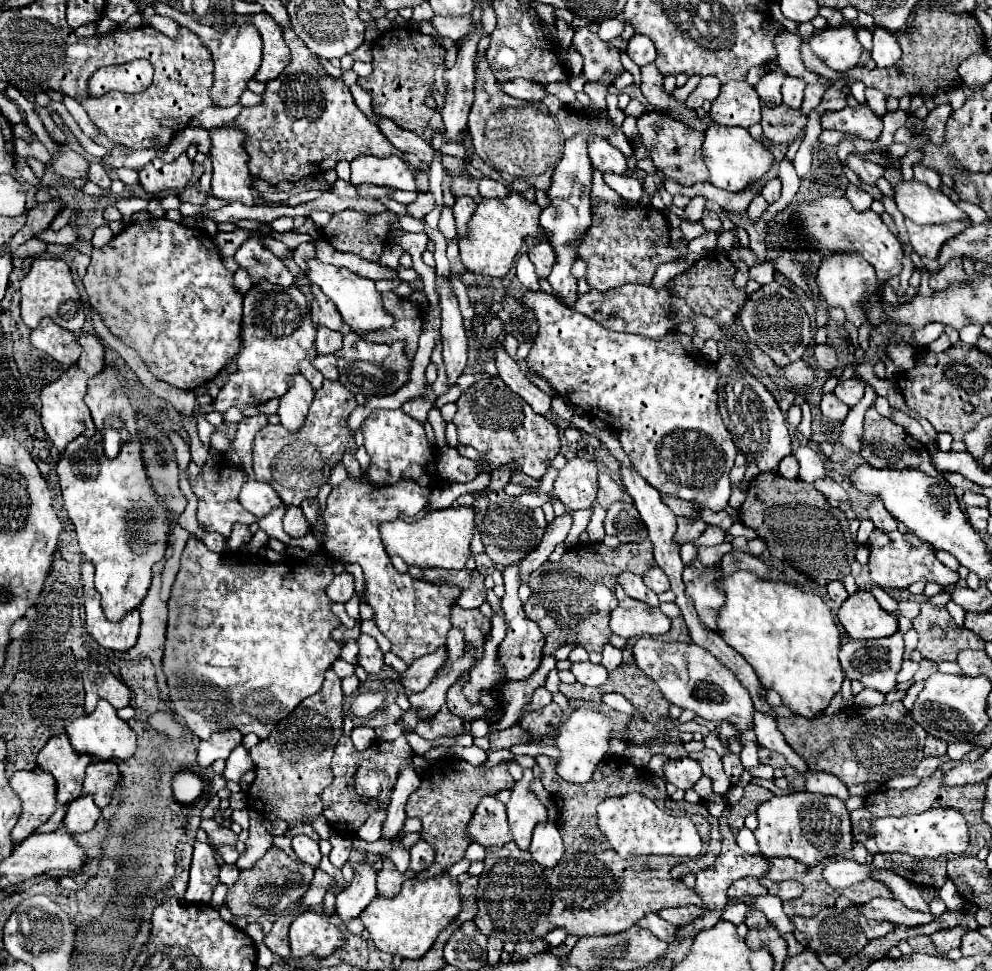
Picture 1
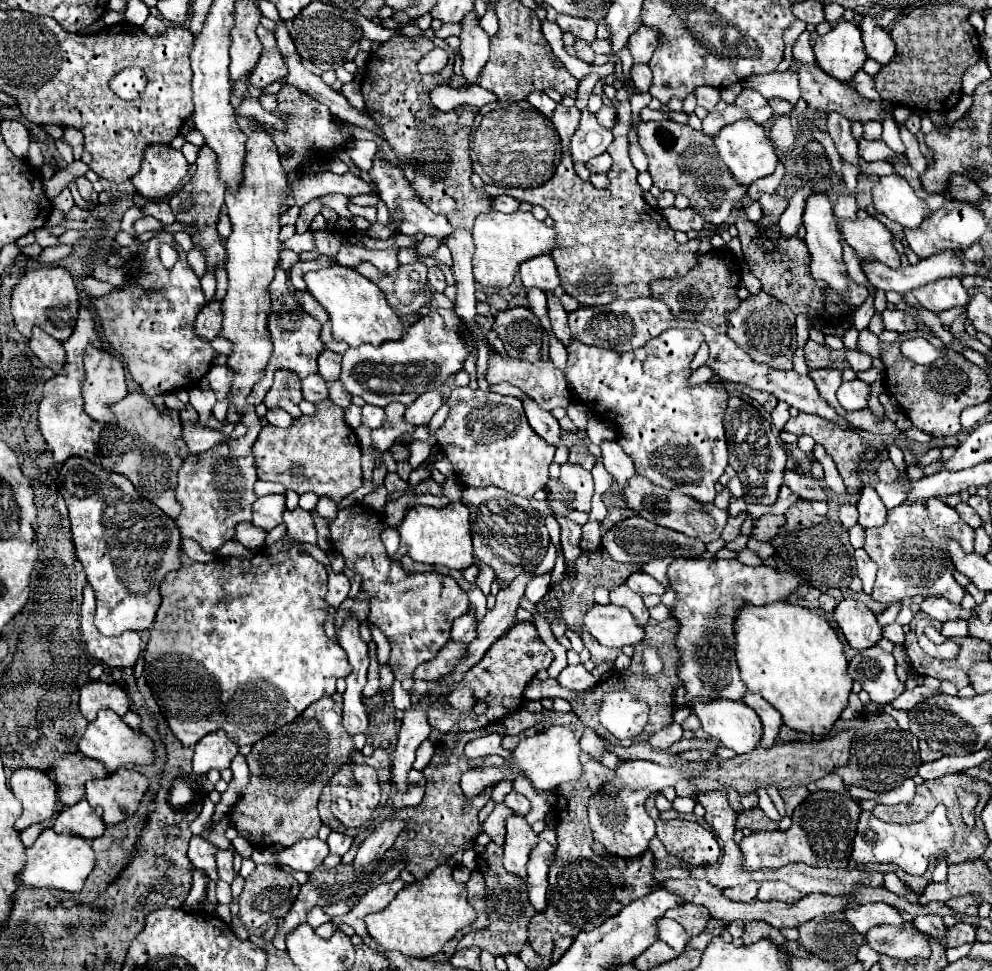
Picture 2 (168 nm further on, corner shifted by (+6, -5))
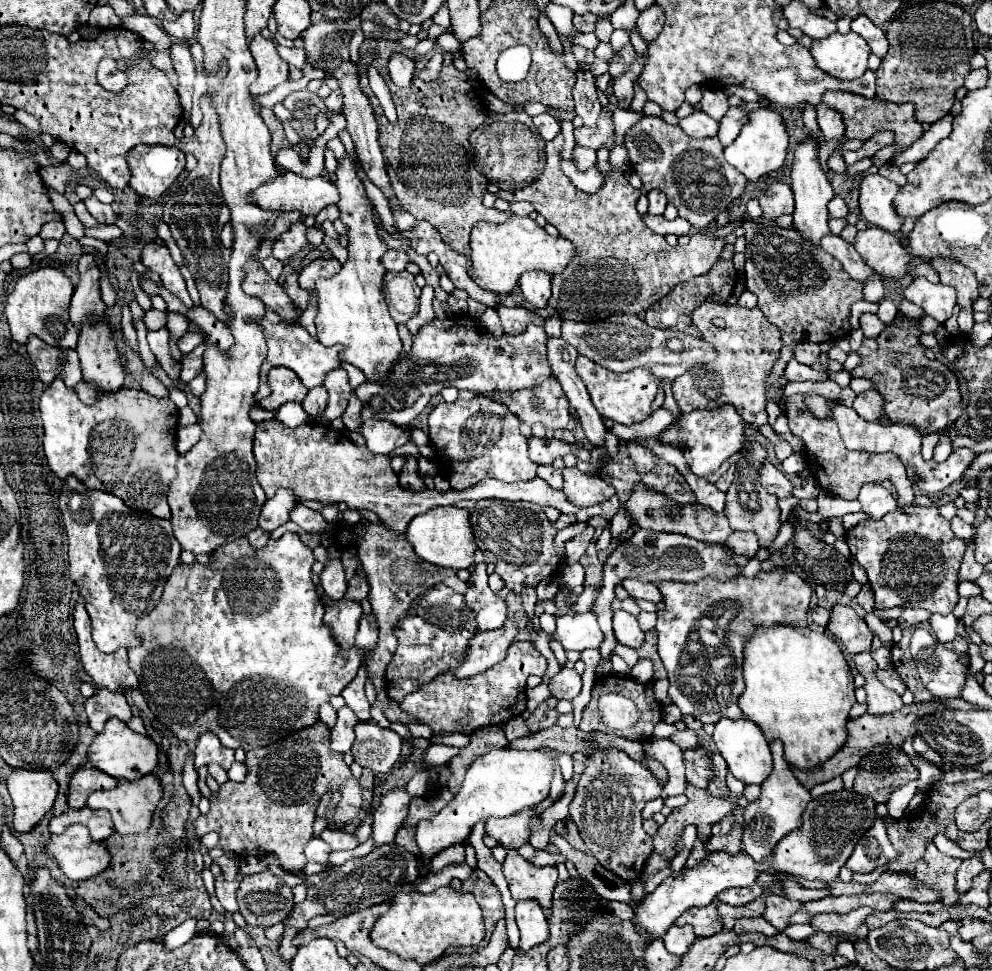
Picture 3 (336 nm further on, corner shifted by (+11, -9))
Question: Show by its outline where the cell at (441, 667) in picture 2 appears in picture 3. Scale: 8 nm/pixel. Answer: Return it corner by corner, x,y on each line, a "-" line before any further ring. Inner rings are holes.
507,620
499,630
477,632
469,640
463,662
457,668
451,668
449,672
455,678
469,678
499,664
505,658
507,648
515,640
515,634
517,634
517,624
513,620

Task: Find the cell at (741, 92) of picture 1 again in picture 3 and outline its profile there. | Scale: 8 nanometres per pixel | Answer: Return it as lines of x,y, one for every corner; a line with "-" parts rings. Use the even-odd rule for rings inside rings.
705,112
689,114
687,118
683,118
679,122
679,126
691,138
709,138
709,136
717,136
717,132
719,132
719,122
713,120
711,116
707,116

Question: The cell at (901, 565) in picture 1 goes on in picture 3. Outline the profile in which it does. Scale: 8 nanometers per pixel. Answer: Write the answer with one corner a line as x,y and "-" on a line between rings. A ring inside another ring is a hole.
901,506
895,512
883,516
883,520
861,520
855,528
847,532
847,544
853,558
869,574
869,584
875,594
875,610
887,610
893,606
901,608
925,608
929,612
949,614
953,612
959,592
959,566
965,552
965,542
959,540
943,518
937,506

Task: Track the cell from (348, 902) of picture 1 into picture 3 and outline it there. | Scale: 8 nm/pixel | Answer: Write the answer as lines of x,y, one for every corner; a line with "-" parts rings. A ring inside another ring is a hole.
403,788
391,790
383,796
379,808
373,812
371,840
373,840
375,848
395,842
395,836
397,836
399,828
403,826
403,820
407,818
409,802
411,802
411,796

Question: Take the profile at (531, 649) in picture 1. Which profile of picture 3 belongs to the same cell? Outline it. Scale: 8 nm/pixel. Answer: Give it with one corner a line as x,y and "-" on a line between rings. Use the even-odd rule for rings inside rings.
515,640
503,662
495,664
487,672
479,676
471,676
467,680
455,680
451,674
439,674
429,684
423,684
419,690
411,692
403,702
401,710
407,712
411,718
427,724
433,734
447,736
447,734
473,734
485,726
505,724
521,716
525,710
525,682
531,674
543,676
547,670
547,658
529,642
529,640
-
469,720
469,724
465,724

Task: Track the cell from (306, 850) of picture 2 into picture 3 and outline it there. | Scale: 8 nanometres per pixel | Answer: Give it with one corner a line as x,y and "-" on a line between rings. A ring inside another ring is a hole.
311,838
305,846
307,860
321,862
321,864
325,864
329,860
329,852
331,852
331,848
327,848
327,842
323,842
321,838

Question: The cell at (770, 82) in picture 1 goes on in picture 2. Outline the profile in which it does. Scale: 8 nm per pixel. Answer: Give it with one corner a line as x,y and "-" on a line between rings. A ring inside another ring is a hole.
750,88
742,90
740,96
736,98
736,104
740,108
744,108
748,112
750,120
754,120
756,124
764,124
772,116
772,108
770,108
768,100
756,90
750,90

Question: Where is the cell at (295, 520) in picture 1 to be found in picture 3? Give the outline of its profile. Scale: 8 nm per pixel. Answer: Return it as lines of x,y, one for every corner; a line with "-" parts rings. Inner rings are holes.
297,504
297,508
291,510
291,520
305,532
319,532
327,528
327,522
319,512
309,510
307,506
301,506
301,504

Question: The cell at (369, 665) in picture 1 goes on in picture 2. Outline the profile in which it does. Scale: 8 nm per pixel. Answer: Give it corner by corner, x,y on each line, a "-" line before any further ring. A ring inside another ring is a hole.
372,642
372,668
368,668
368,682
362,690
364,698
372,698
378,692
378,668
380,668
380,664
376,660
376,644

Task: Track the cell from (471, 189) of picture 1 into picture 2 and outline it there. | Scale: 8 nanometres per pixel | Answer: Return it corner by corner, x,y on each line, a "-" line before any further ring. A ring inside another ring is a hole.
394,36
392,40
384,42
376,52
372,52
368,60
366,78
362,82
362,96
366,100
368,114
374,116
376,122
382,126
384,140
388,142
390,150
402,162
412,164
412,166
400,166
400,170
404,172
404,176
408,176
408,182
412,184
412,190
420,196
420,200
432,212
446,216
452,228
472,230
476,216
492,210
492,198
484,190
474,188
474,184
470,182
472,162
468,150
468,136
478,106
462,104
450,112
440,112
430,102
428,94
436,86
450,84
454,76
452,70
454,52
450,46
448,46
450,64
444,70
448,72
448,82
440,82
444,72
430,76
422,76
418,72
416,68
418,60
434,46
442,46
442,40
440,38
408,40
406,36

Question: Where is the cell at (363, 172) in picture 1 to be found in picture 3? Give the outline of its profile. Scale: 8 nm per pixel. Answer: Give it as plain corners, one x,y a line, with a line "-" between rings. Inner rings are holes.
285,172
279,176
279,180
273,180
271,184
265,184
263,188
259,188
259,192
255,192
255,196
251,196
251,200
255,200
255,204
263,204
263,208
275,208
275,210
283,210
283,212
301,210
305,216
315,216
327,204
339,202
339,190
337,190
335,182
329,178
311,178
309,180
295,172

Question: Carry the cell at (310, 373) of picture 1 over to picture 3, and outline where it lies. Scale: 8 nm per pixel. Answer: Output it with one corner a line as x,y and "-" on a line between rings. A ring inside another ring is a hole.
315,386
315,388
311,388
301,404
303,404
303,410
305,410
309,416
315,418
319,412
323,412
323,406
327,404
327,390
325,390
325,386

